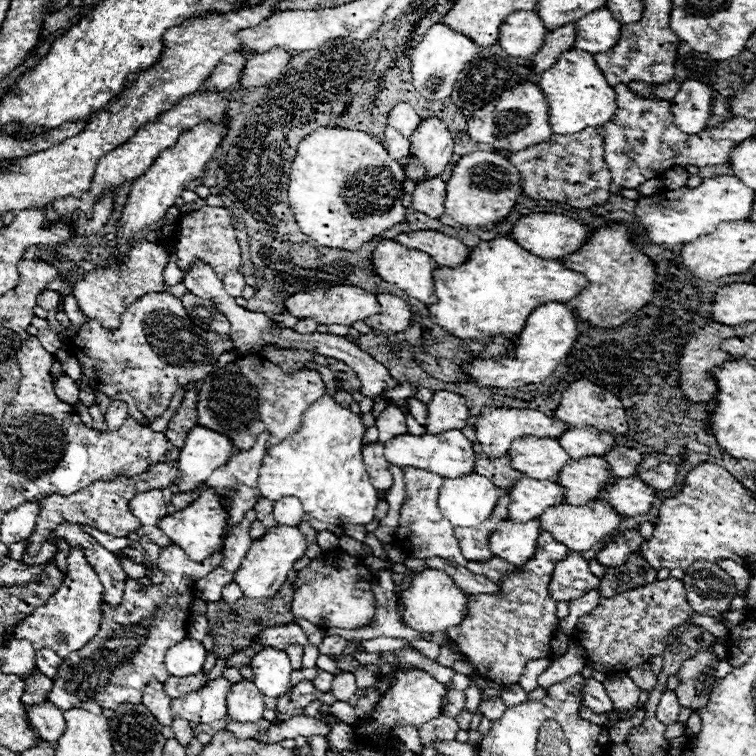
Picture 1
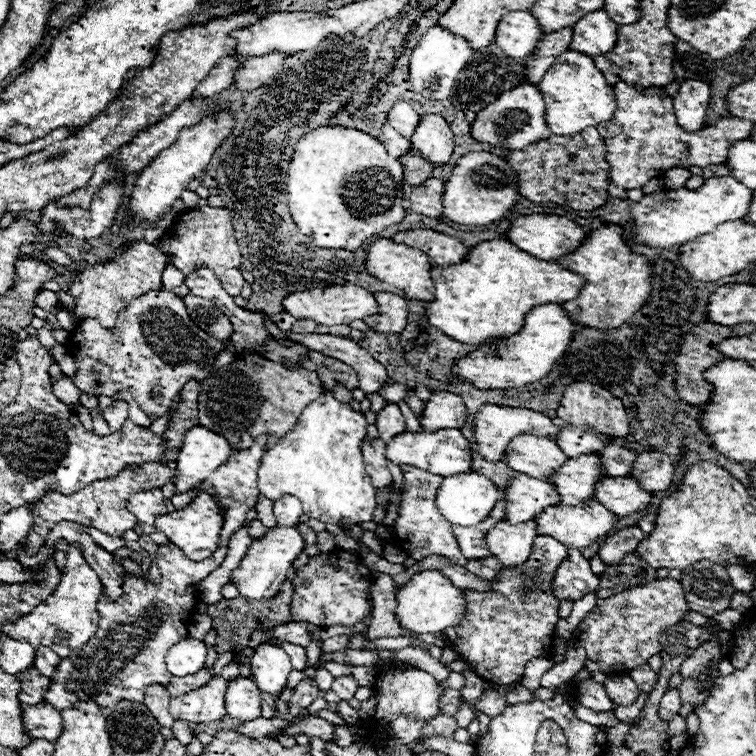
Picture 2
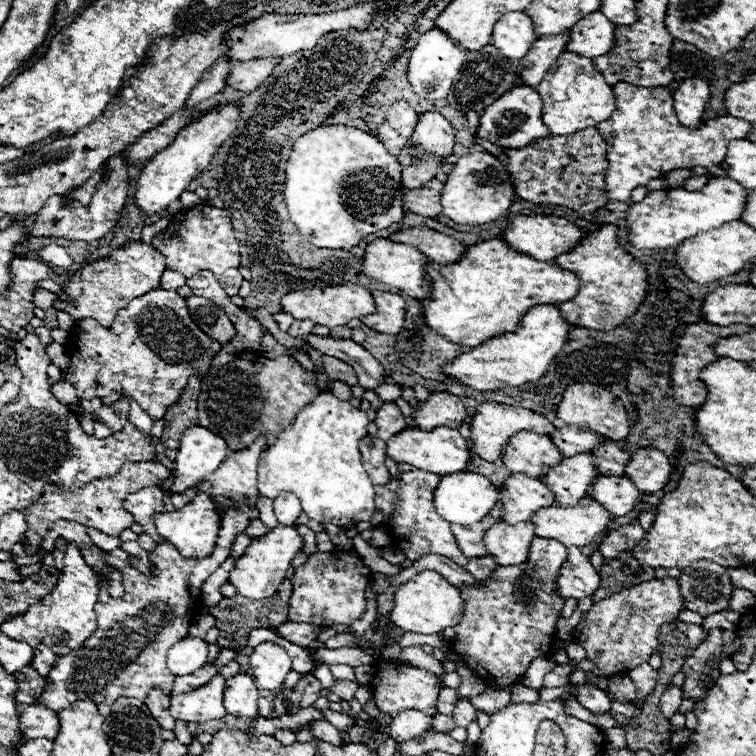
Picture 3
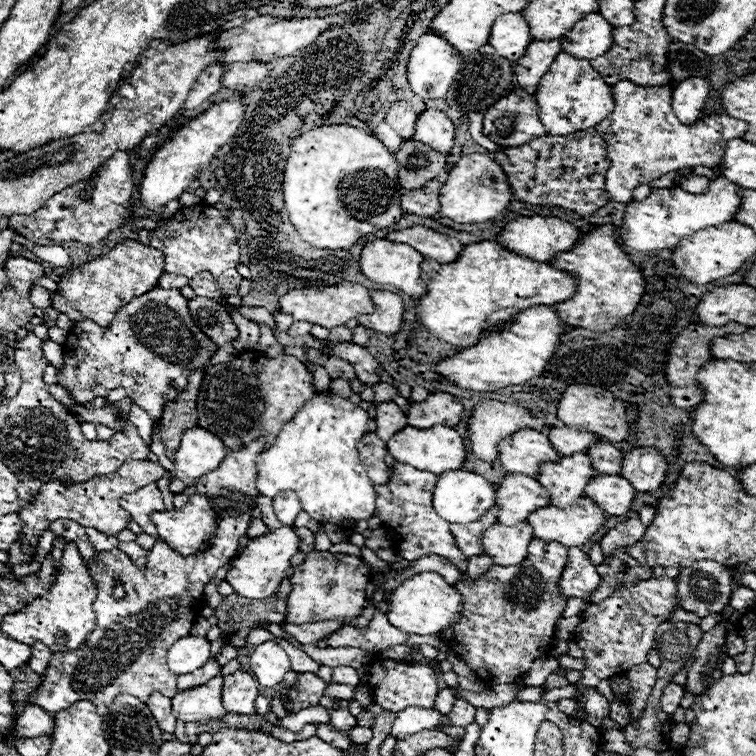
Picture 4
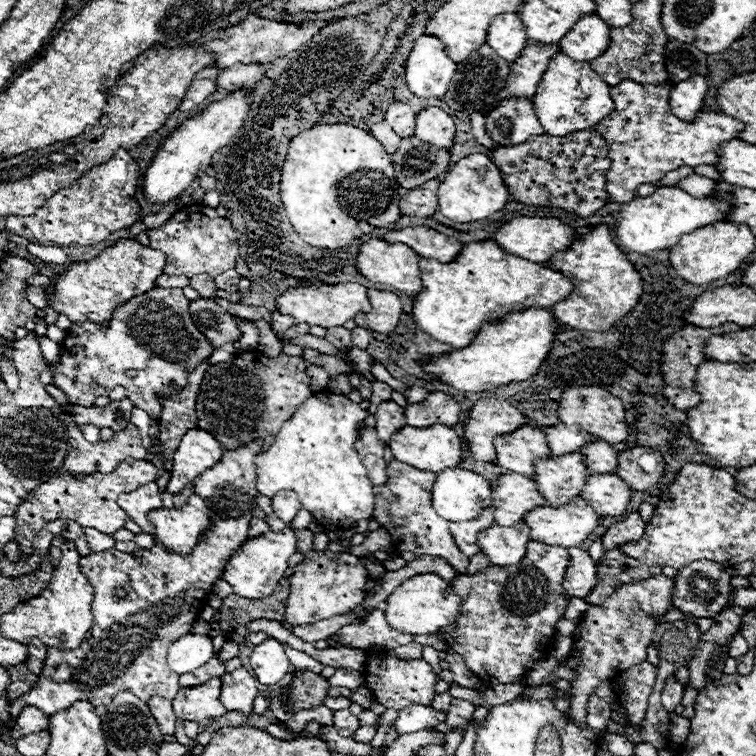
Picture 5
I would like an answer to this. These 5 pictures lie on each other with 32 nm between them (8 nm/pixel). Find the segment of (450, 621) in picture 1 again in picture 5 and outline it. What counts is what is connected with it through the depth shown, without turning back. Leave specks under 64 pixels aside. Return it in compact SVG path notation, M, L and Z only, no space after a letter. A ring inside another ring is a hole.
M418 574L400 584L386 600L386 620L394 630L404 634L436 634L440 628L454 624L460 618L462 598L454 594L450 584L436 574Z

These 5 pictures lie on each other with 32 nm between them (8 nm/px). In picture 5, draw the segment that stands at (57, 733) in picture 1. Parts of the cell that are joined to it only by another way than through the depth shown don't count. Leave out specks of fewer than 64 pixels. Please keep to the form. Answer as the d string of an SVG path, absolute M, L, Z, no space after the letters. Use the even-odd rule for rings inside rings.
M26 706L20 712L20 716L16 718L16 724L8 732L8 736L16 740L16 738L22 738L22 736L28 736L28 734L38 734L42 730L50 730L50 716L46 716L38 708Z

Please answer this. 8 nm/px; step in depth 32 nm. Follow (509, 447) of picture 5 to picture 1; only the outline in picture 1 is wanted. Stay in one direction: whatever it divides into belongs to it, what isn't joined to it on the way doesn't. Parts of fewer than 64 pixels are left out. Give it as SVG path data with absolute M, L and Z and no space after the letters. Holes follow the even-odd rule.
M516 440L510 450L514 470L534 480L552 480L572 460L558 440Z

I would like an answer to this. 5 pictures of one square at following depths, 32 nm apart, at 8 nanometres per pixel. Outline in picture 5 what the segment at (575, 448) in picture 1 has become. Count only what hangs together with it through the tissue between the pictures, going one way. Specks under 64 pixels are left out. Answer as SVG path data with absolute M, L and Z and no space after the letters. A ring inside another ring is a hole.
M558 424L558 426L550 426L544 430L546 434L546 440L552 448L552 452L556 456L562 456L562 454L572 454L572 452L578 452L582 450L588 442L594 442L596 438L590 436L586 430L582 428L570 428L566 424Z

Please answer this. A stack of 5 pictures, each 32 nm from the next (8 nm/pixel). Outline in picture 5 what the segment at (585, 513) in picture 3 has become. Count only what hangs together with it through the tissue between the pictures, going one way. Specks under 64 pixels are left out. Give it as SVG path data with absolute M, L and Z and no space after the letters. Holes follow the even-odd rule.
M584 498L574 500L566 508L542 506L526 514L530 538L544 544L558 544L564 548L580 546L600 524L602 516L590 508Z

